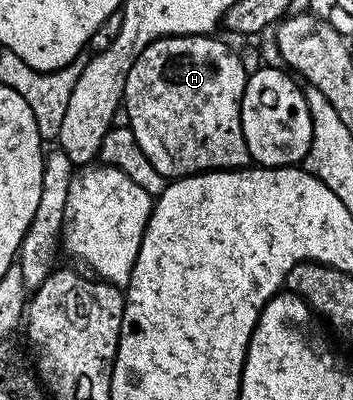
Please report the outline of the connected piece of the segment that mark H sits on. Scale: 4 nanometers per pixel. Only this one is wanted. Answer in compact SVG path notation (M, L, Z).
M185 35L182 37L159 37L130 67L130 75L126 75L126 91L122 102L123 116L128 116L126 125L132 129L134 139L142 154L146 155L154 170L162 174L164 178L175 179L177 177L190 177L193 173L211 173L214 169L243 169L252 161L250 151L246 147L246 139L242 135L242 123L240 122L240 100L244 94L244 83L246 80L246 68L240 62L240 57L224 41L219 41L216 35Z

